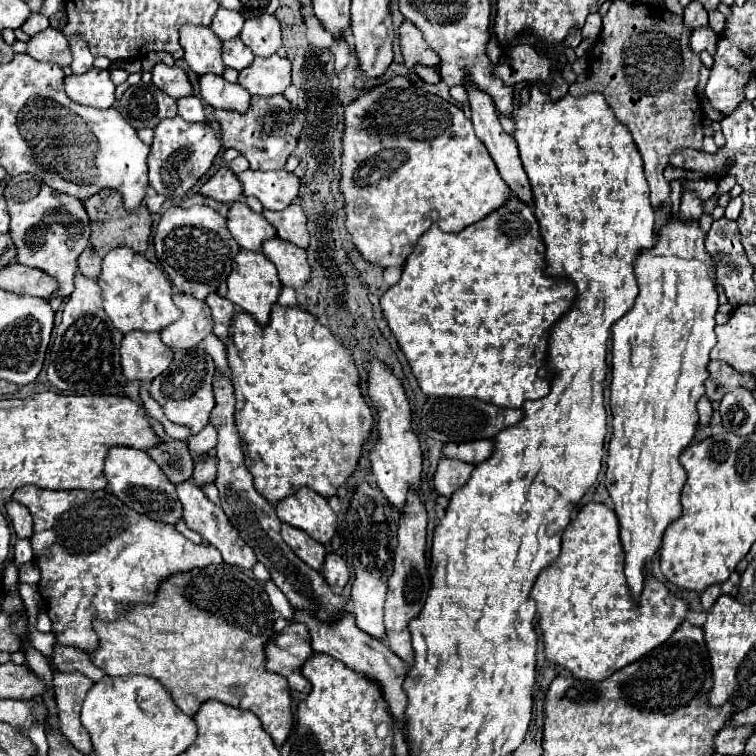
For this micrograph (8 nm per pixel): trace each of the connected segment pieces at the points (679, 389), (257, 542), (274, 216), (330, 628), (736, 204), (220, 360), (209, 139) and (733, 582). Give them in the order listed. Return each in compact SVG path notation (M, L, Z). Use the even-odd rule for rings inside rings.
M672 217L658 235L656 245L642 253L636 263L638 297L632 309L612 325L612 437L608 443L606 489L614 503L614 513L620 521L620 539L624 547L624 573L632 593L638 601L646 583L648 563L660 549L666 525L680 517L680 491L686 483L686 473L678 463L678 455L690 445L698 427L696 403L704 395L704 381L708 377L710 349L716 345L714 315L718 309L716 275L710 255L704 249L704 237L698 223L682 223Z
M214 377L214 397L216 397L216 407L212 409L210 421L218 429L216 487L220 491L222 503L224 503L224 513L232 521L234 529L242 535L242 539L254 549L256 559L270 571L272 581L288 597L292 607L310 609L316 613L318 619L334 621L334 617L344 609L346 601L328 587L328 583L324 581L324 577L318 571L314 571L312 567L302 563L294 555L294 551L290 551L290 547L280 537L280 519L276 515L274 505L270 505L252 485L252 475L248 473L248 469L244 465L244 455L242 455L238 433L234 427L234 389L232 389L232 383L228 377Z
M294 201L290 207L282 211L262 211L268 223L276 229L278 237L306 249L308 247L308 229L306 229L306 215L302 207Z
M296 611L292 615L294 623L306 623L310 629L310 637L312 637L312 649L318 653L328 653L334 659L346 663L348 667L352 667L358 673L364 673L366 677L370 677L372 681L376 681L382 687L382 693L392 709L392 715L398 721L404 721L404 709L406 709L406 693L402 691L402 683L406 677L406 663L402 663L400 667L400 657L394 655L388 645L384 645L380 639L374 639L372 635L366 635L362 629L356 627L354 617L352 615L342 615L342 619L338 619L338 623L318 623L314 621L314 615L306 615L306 611Z
M734 197L728 205L726 205L726 211L724 211L724 217L730 219L730 221L736 221L738 215L740 215L740 209L742 209L742 199L740 197Z
M210 333L206 339L204 339L204 345L206 345L206 351L210 353L210 357L214 359L214 365L216 365L216 373L228 373L228 363L226 363L226 347L224 343L214 335Z
M176 115L176 119L162 119L162 123L154 127L154 141L148 155L150 187L170 199L182 197L210 169L212 159L220 149L220 137L210 123L186 123L180 115Z
M732 573L730 579L720 585L720 595L730 595L730 597L734 597L734 595L738 593L738 583L740 583L740 575L738 575L738 573Z

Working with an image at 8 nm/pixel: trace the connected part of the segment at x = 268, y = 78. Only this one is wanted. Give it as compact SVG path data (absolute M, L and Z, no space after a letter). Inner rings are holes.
M256 57L250 67L240 71L238 83L248 93L258 93L264 97L284 93L284 89L290 85L290 69L292 65L288 57Z

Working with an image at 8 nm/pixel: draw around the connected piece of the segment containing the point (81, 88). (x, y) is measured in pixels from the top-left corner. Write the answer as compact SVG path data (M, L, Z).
M88 69L82 75L68 75L64 79L66 93L70 99L90 107L112 107L114 105L114 83L110 81L110 71L106 69Z

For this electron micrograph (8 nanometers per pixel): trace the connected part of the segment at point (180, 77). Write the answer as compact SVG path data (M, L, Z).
M156 63L152 69L152 83L166 91L170 97L180 99L184 95L192 95L194 87L188 79L188 73L180 67L180 65L164 65L164 63Z

